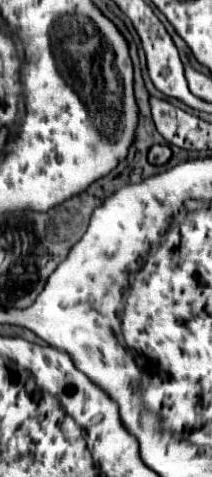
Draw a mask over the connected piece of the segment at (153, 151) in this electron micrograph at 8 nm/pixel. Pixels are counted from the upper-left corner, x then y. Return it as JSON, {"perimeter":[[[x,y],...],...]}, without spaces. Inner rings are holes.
{"perimeter":[[[153,145],[149,149],[149,163],[153,163],[153,165],[163,165],[169,161],[169,157],[171,157],[169,145]]]}

